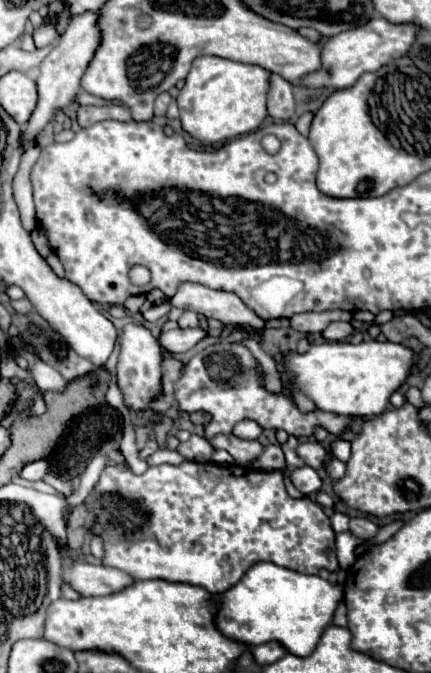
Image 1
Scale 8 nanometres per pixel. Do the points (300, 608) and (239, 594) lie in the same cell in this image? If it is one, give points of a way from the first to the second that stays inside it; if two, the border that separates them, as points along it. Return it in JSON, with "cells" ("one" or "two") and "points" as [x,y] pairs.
{"cells":"one","points":[[270,598]]}

